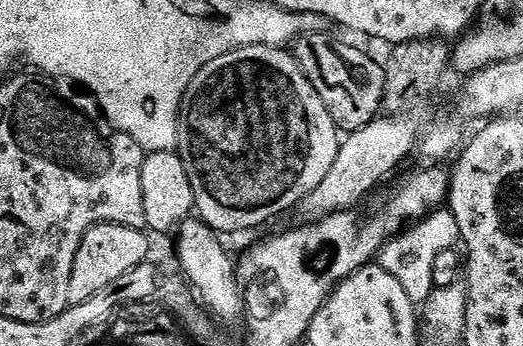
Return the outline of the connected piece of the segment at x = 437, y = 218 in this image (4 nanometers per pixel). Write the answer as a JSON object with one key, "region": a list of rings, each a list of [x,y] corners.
{"region":[[[437,209],[423,221],[417,222],[411,229],[405,229],[399,235],[393,235],[379,253],[378,266],[386,269],[386,273],[390,273],[390,277],[394,277],[402,285],[402,289],[406,289],[408,295],[422,301],[430,297],[432,292],[434,257],[438,257],[438,253],[453,250],[459,243],[460,230],[451,210]]]}

